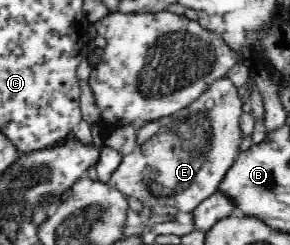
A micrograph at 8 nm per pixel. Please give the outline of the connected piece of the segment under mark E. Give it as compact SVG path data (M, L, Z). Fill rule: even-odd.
M228 75L215 80L211 85L187 107L177 113L165 115L159 119L146 122L135 130L137 145L135 151L124 155L121 165L113 172L109 185L116 187L121 194L135 198L143 207L176 207L179 212L191 212L199 203L211 197L218 191L219 183L223 181L227 170L234 164L235 155L239 155L243 136L241 132L241 115L243 103L237 92L237 87Z

